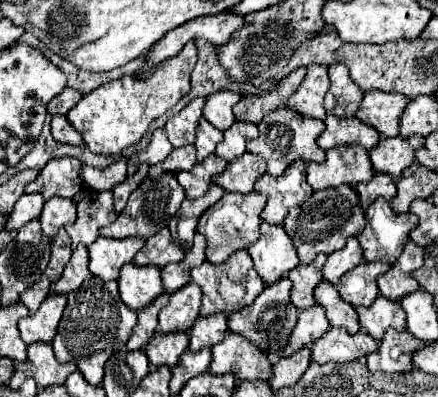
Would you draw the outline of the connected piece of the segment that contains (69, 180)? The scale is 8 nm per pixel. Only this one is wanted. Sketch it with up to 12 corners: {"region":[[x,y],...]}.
{"region":[[53,158],[25,186],[39,192],[73,198],[83,188],[79,158]]}

